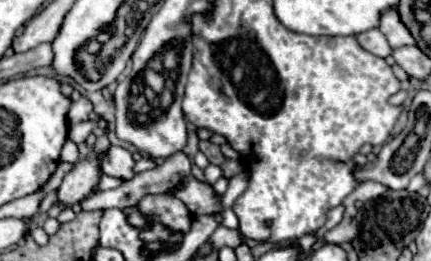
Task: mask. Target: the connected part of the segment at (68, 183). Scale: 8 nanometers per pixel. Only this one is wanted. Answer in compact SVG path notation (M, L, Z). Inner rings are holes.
M91 153L85 161L75 163L75 167L63 177L63 183L57 189L57 203L71 207L91 195L93 187L99 181L97 173L97 153Z

